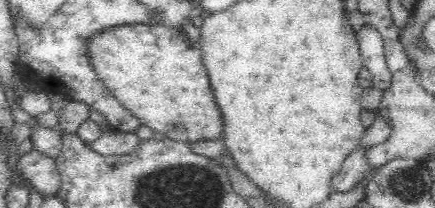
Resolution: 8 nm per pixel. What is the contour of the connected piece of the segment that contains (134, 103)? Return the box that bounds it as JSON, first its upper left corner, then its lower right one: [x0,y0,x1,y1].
[88,24,224,143]

